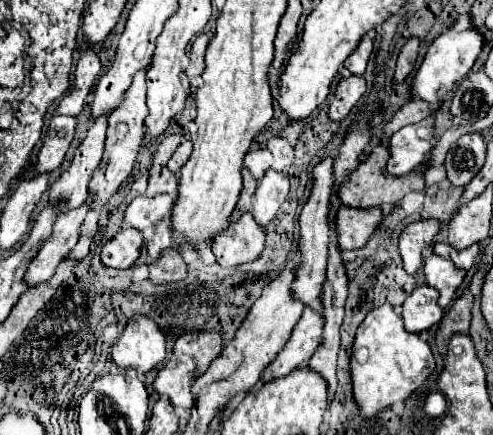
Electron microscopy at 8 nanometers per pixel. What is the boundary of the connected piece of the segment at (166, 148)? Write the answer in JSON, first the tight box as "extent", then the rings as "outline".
{"extent":[146,135,184,195],"outline":[[[166,135],[164,141],[156,147],[156,153],[152,157],[152,165],[150,165],[150,177],[148,177],[148,189],[146,195],[158,195],[158,193],[168,193],[168,195],[176,195],[178,191],[178,179],[172,171],[168,171],[166,163],[172,157],[172,153],[176,151],[176,147],[184,141],[182,135]]]}

